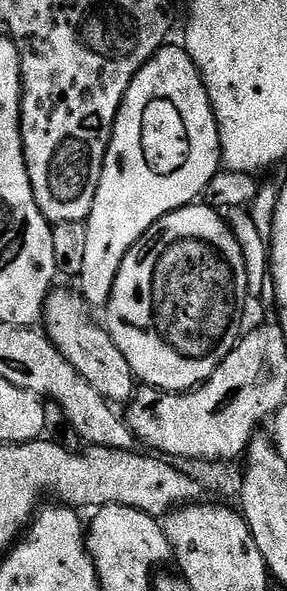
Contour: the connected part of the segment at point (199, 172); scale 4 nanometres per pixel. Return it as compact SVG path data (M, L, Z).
M172 42L165 43L134 74L120 109L116 111L116 120L112 123L108 152L104 155L104 164L95 181L94 202L84 224L86 248L78 277L78 292L83 303L88 306L107 305L116 271L120 269L120 262L129 249L163 216L199 201L204 188L221 168L219 132L204 84L200 81L200 72L183 47L176 45L175 48Z

